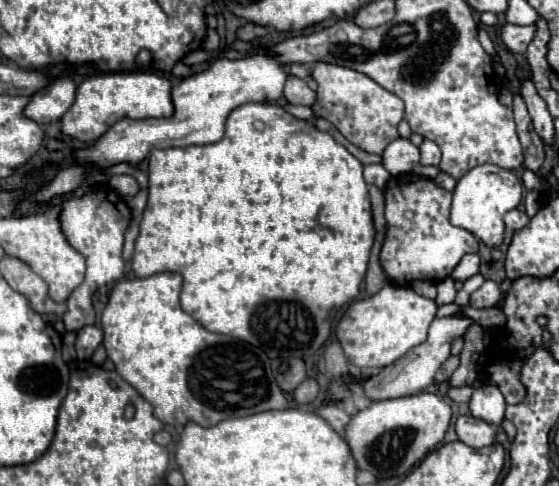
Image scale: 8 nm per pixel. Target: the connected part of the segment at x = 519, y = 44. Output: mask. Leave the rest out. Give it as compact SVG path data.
M505 25L501 37L507 49L513 53L525 53L527 45L535 37L535 25Z

